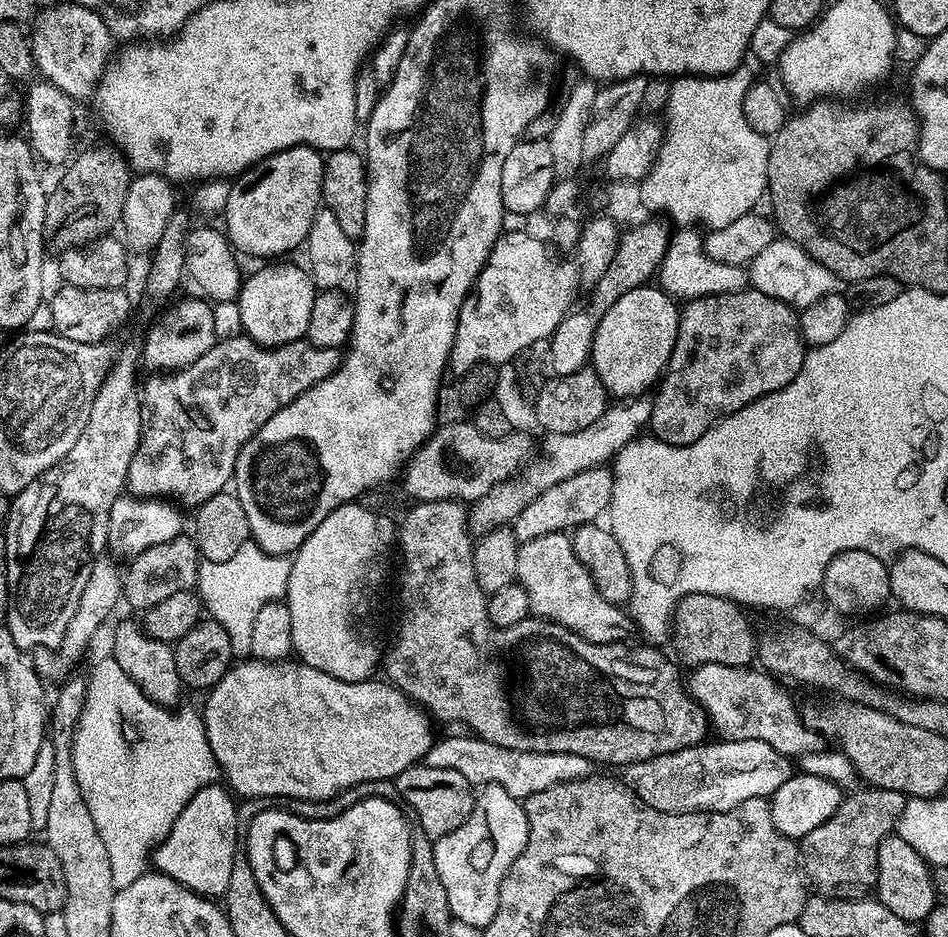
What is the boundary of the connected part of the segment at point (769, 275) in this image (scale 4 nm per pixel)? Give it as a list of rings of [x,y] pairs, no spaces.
[[[775,238],[766,246],[747,265],[746,271],[755,291],[791,304],[797,310],[803,310],[822,297],[829,296],[838,284],[837,277],[830,270],[826,270],[826,266],[810,258],[810,254],[806,254],[806,250],[802,250],[802,246],[798,246],[793,240],[783,238]]]

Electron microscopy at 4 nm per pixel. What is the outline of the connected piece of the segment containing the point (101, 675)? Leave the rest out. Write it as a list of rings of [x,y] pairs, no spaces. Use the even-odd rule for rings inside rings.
[[[104,658],[104,660],[100,660],[96,665],[92,668],[92,673],[87,673],[86,676],[88,682],[88,689],[86,690],[86,696],[84,698],[84,705],[82,706],[82,712],[80,714],[80,721],[77,722],[76,732],[73,734],[72,738],[72,765],[74,766],[74,774],[76,775],[76,781],[78,782],[78,786],[82,790],[82,798],[86,802],[86,806],[90,810],[90,818],[94,820],[94,826],[98,830],[98,834],[102,838],[102,842],[106,846],[106,854],[110,854],[110,870],[112,871],[112,881],[114,882],[114,886],[116,889],[122,889],[126,886],[130,886],[130,882],[134,882],[139,876],[143,876],[146,871],[146,865],[144,862],[149,861],[150,853],[155,849],[156,845],[160,843],[161,840],[165,840],[168,837],[168,834],[172,827],[174,826],[174,822],[178,818],[178,814],[182,814],[182,810],[185,806],[190,802],[190,798],[194,796],[198,792],[198,790],[206,787],[208,784],[213,783],[217,779],[218,769],[216,766],[216,759],[214,758],[214,754],[210,750],[210,742],[206,742],[206,734],[204,733],[204,722],[203,719],[196,718],[196,720],[191,720],[190,717],[187,716],[184,712],[172,712],[176,710],[169,710],[163,704],[156,704],[150,698],[146,698],[146,694],[142,694],[142,690],[138,690],[138,686],[136,683],[129,678],[126,674],[126,670],[122,670],[122,666],[118,666],[118,662],[114,662],[111,658]]]

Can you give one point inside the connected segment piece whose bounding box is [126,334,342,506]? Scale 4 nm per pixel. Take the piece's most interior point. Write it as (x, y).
(193, 422)

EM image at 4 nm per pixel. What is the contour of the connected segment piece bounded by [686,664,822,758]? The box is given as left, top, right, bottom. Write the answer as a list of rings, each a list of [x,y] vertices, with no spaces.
[[[702,664],[689,672],[692,673],[686,676],[686,691],[704,709],[717,737],[766,742],[766,746],[774,746],[774,750],[789,758],[817,751],[821,747],[821,737],[815,731],[807,727],[804,729],[800,725],[796,704],[775,675],[752,666],[735,668],[721,664]]]

